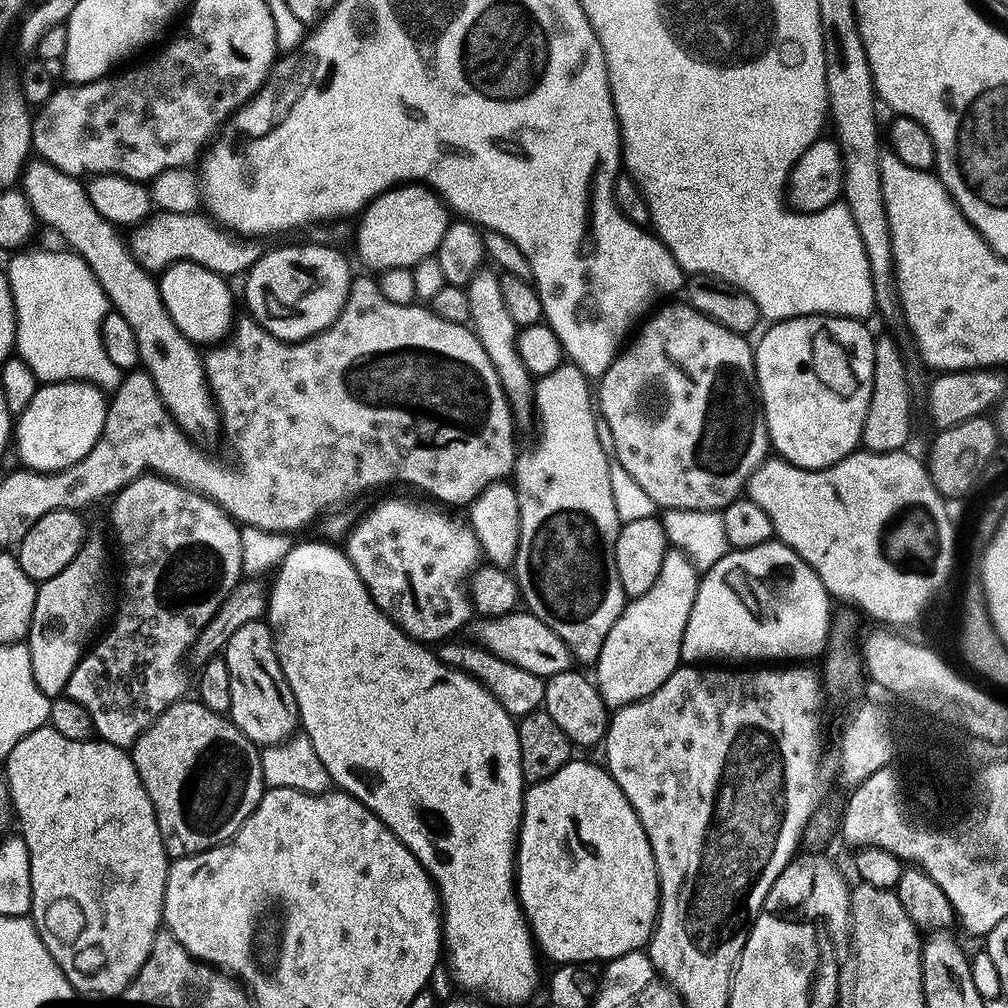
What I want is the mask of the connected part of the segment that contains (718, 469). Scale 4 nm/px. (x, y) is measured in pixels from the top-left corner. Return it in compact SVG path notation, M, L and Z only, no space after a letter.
M676 302L660 306L665 308L657 307L639 325L640 333L638 328L635 335L627 341L623 351L612 361L612 365L605 370L603 376L599 377L598 412L606 425L606 431L614 434L615 456L622 462L622 466L626 466L626 474L630 474L630 478L634 478L634 482L638 482L638 486L642 486L642 490L646 490L646 494L654 498L657 509L719 512L730 506L730 502L741 499L742 493L747 489L749 478L770 452L768 427L764 421L764 404L760 400L760 384L756 380L756 354L753 345L751 343L748 345L747 335L726 330L726 326L706 318L706 314L694 310L687 302L672 303Z

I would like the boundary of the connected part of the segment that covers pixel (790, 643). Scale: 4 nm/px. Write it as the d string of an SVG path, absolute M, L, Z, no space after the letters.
M771 540L758 546L731 549L701 577L690 622L682 638L680 658L684 662L800 662L803 656L819 657L827 649L832 597L813 568L784 543Z

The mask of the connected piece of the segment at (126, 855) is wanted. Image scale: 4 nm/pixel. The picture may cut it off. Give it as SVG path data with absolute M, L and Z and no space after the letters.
M45 726L26 734L14 750L3 761L3 775L8 777L8 793L12 799L12 811L15 819L20 819L19 835L23 836L28 853L30 854L30 886L32 887L32 907L30 919L36 925L38 934L50 950L54 962L66 974L66 978L72 983L73 989L81 993L103 992L105 996L112 998L114 994L123 993L124 989L142 970L146 958L152 952L152 943L157 932L161 931L164 919L164 891L166 890L166 878L168 877L168 865L170 857L164 850L164 843L158 830L158 822L154 814L154 806L138 778L138 770L134 766L131 755L125 749L114 746L110 742L99 738L92 740L75 740L64 732L59 732L53 726Z

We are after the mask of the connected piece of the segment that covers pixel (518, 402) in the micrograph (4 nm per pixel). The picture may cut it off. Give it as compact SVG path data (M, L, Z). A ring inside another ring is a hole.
M481 270L466 285L470 298L470 327L475 332L478 342L482 342L482 350L490 358L494 370L498 370L498 378L502 382L502 390L517 421L531 417L534 412L534 377L526 370L522 358L518 354L516 338L518 329L514 318L510 318L510 309L502 298L500 277L495 271Z

